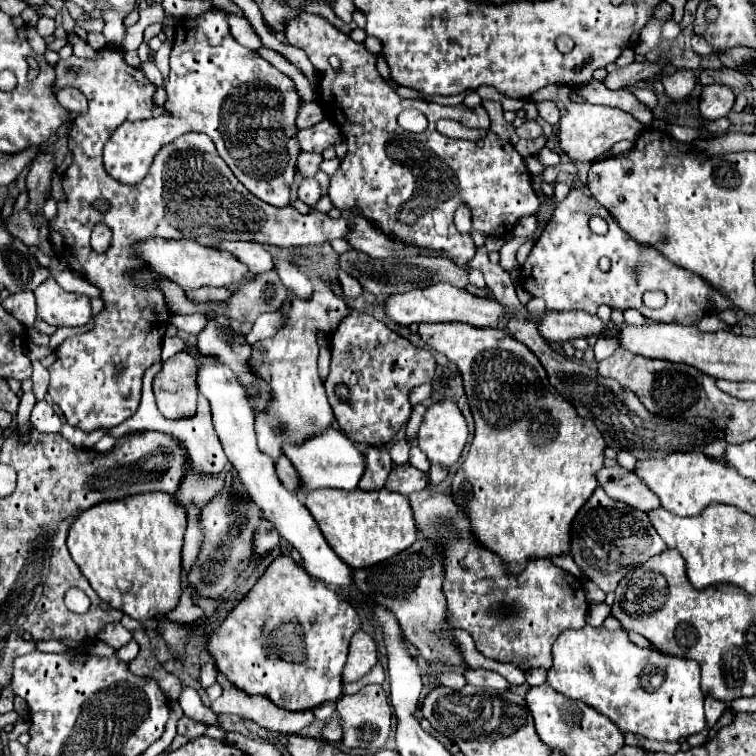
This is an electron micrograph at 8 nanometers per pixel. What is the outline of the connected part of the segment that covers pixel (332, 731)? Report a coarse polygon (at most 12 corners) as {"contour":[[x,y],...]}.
{"contour":[[334,715],[322,727],[322,739],[340,743],[340,717]]}

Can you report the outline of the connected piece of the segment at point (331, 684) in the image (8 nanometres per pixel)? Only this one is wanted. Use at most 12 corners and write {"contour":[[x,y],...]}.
{"contour":[[276,557],[206,651],[248,695],[342,695],[356,609]]}

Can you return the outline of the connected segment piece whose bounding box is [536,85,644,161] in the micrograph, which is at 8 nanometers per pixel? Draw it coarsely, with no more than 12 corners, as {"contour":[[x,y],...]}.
{"contour":[[548,85],[538,101],[560,109],[560,147],[594,161],[644,131],[616,107],[572,101],[566,85]]}

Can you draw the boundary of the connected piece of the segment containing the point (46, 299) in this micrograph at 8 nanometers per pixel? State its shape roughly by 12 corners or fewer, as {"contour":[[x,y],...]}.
{"contour":[[52,277],[34,289],[38,317],[58,327],[92,319],[90,299]]}

